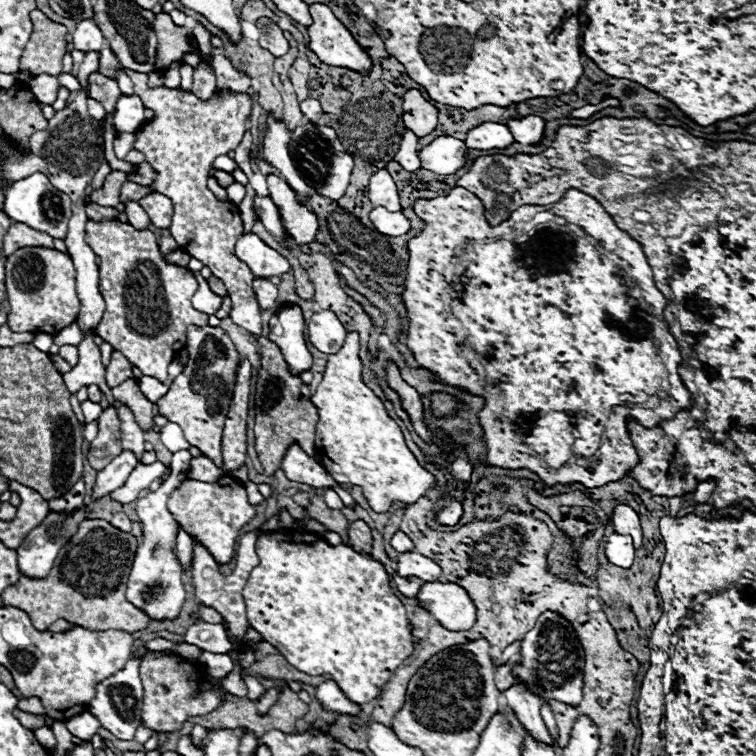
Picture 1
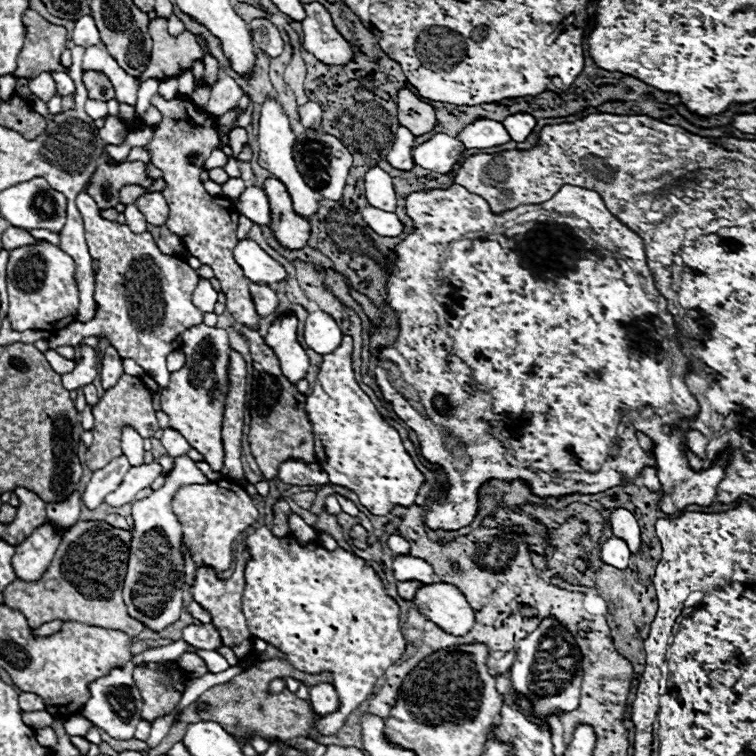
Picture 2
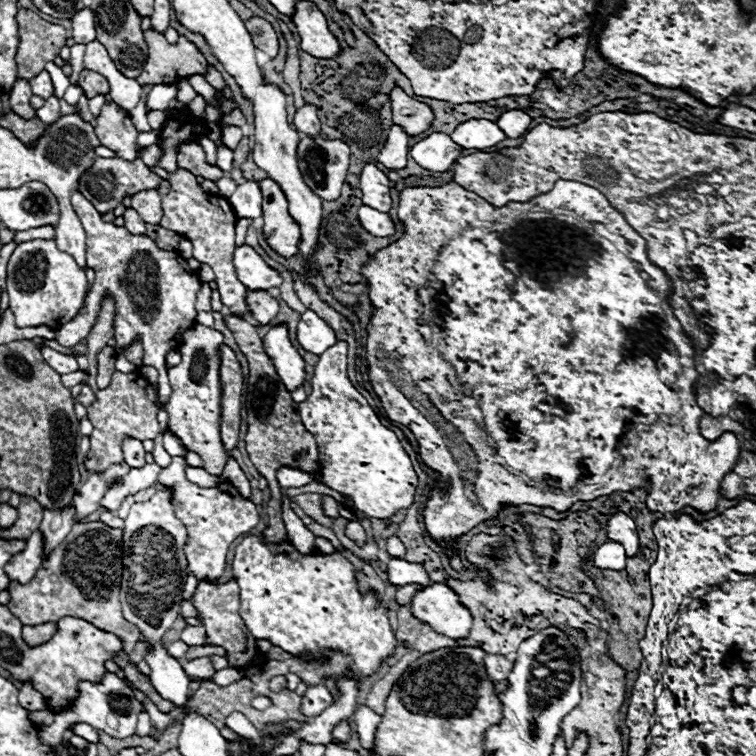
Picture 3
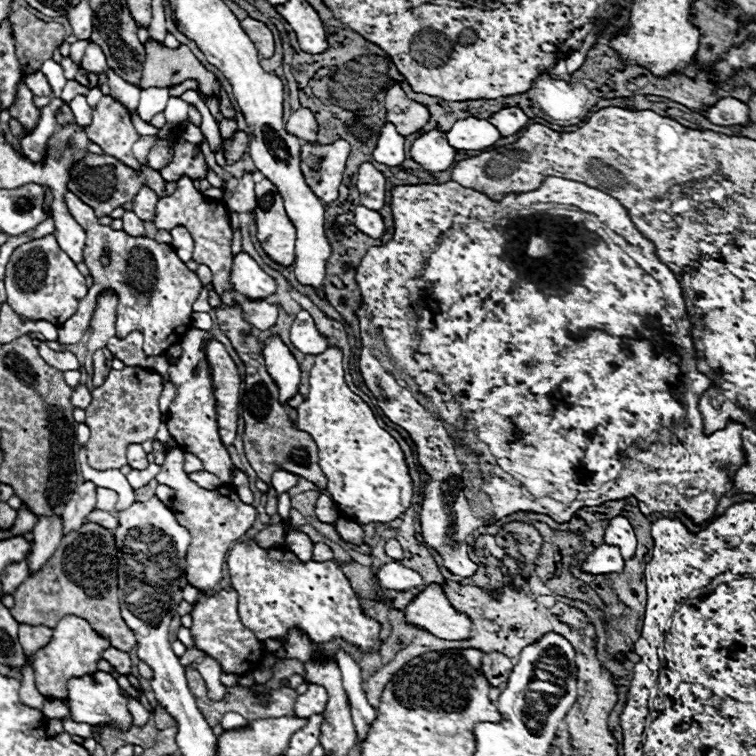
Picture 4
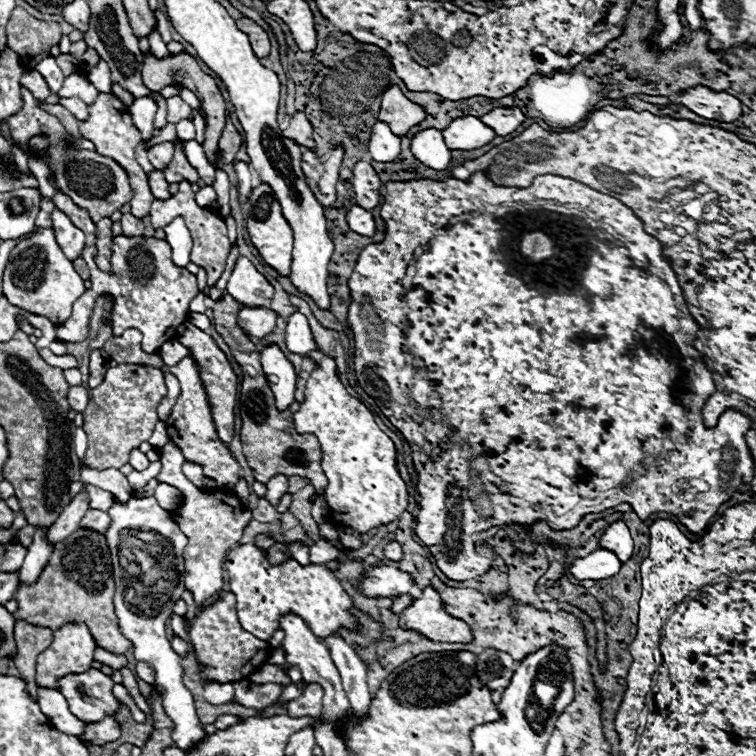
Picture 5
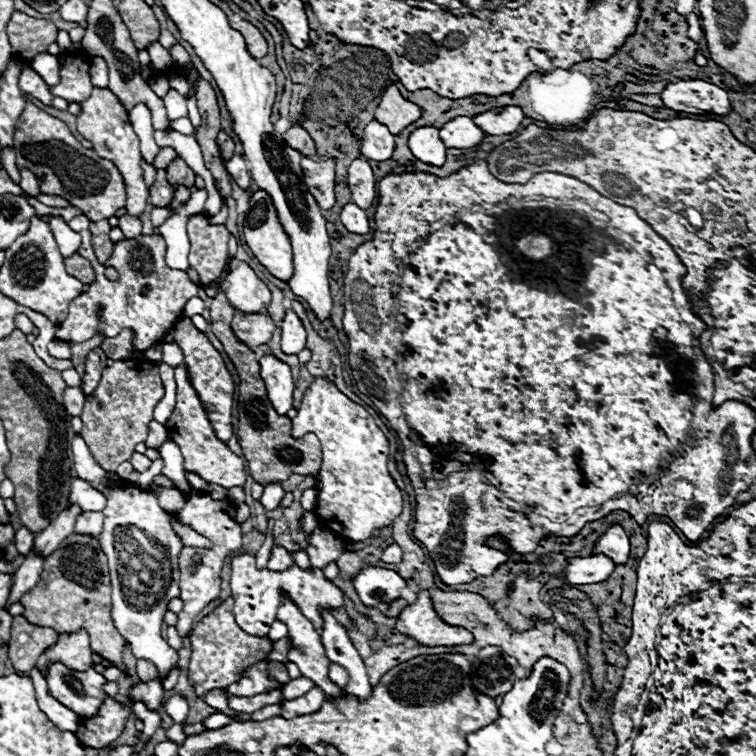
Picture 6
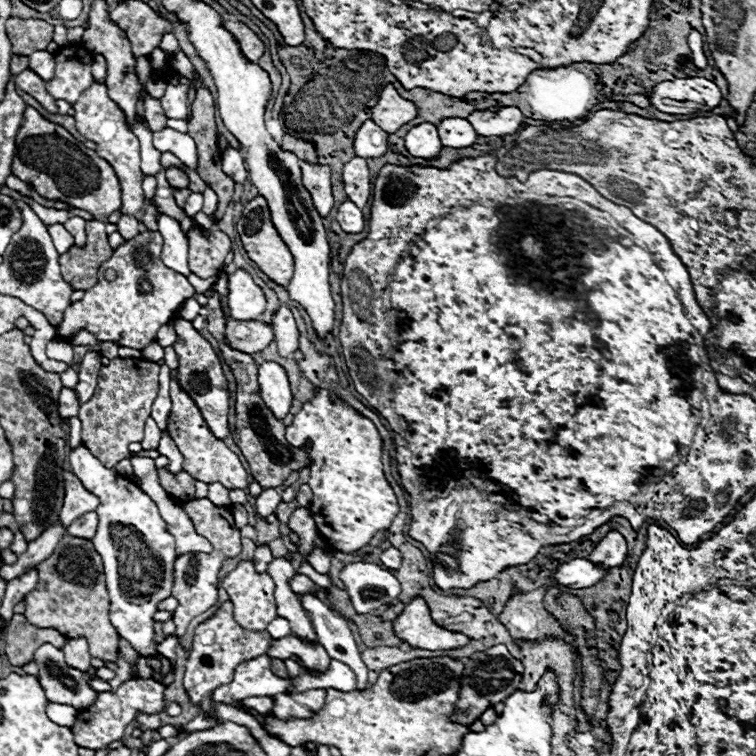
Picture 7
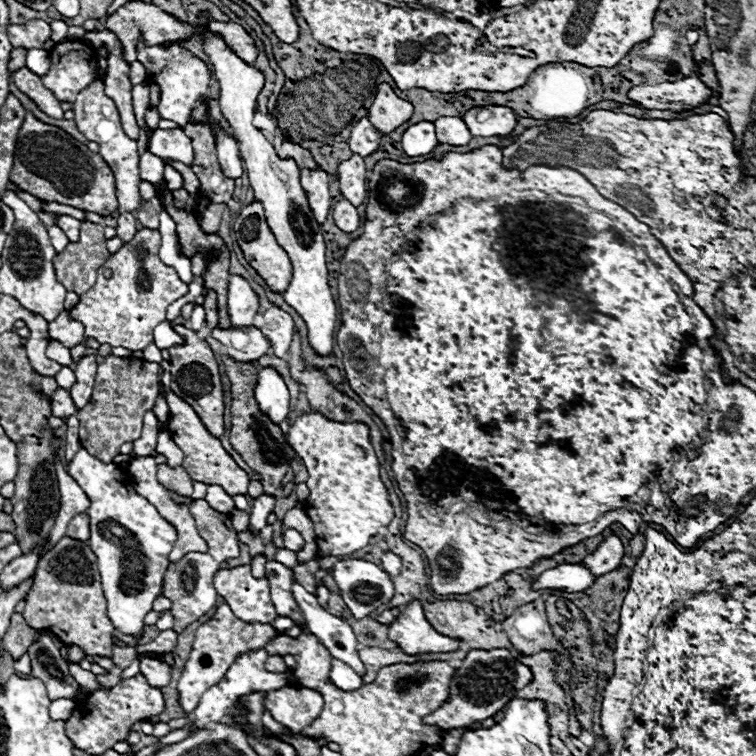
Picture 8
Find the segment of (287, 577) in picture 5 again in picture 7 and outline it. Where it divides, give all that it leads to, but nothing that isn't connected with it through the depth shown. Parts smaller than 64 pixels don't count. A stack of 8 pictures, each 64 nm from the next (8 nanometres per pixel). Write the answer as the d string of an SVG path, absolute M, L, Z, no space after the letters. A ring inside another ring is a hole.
M240 560L238 566L224 578L224 588L234 604L234 618L246 630L266 630L266 626L278 616L274 602L274 580L266 572L256 572L252 560ZM296 572L290 578L290 588L294 588L296 596L302 596L302 594L312 594L314 596L314 588L318 590L318 586L306 574L300 574L300 572Z

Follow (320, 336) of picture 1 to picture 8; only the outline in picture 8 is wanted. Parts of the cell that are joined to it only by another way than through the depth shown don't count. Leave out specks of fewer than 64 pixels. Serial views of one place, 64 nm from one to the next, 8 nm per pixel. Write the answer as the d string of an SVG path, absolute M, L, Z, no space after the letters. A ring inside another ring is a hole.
M270 308L264 314L266 324L262 326L262 332L268 336L270 346L274 348L274 354L278 358L284 358L290 350L290 344L294 340L294 320L288 312L280 308Z

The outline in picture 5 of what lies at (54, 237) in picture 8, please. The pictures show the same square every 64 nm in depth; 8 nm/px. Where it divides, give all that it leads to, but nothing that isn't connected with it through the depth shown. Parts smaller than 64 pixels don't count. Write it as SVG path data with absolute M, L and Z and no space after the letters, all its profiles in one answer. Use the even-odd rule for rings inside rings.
M62 210L54 212L52 230L54 230L56 242L58 242L58 246L62 246L62 252L66 254L66 258L70 258L70 260L80 258L86 236L84 236L84 232L80 228L76 228L72 224L72 220Z

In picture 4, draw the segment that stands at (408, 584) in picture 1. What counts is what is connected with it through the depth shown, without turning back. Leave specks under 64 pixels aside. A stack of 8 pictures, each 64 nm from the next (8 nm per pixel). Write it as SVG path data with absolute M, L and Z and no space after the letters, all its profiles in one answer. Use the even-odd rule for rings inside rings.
M404 590L404 592L398 592L396 596L394 596L394 608L396 610L404 610L408 604L410 604L410 600L416 596L416 592L414 590Z

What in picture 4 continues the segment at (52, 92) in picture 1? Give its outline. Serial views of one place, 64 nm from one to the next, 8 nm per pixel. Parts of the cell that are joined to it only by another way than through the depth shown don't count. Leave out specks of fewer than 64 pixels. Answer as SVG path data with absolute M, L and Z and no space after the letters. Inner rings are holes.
M42 72L24 76L24 82L26 82L26 86L30 86L34 96L52 96L52 88L48 84L48 78Z

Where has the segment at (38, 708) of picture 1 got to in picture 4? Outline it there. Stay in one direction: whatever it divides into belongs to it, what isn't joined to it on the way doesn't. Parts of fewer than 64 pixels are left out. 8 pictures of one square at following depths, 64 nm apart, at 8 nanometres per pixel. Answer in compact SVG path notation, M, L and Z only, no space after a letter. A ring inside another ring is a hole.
M30 666L22 670L20 698L22 698L22 704L24 706L34 706L34 708L42 708L44 706L44 696L34 686L34 672L32 672Z

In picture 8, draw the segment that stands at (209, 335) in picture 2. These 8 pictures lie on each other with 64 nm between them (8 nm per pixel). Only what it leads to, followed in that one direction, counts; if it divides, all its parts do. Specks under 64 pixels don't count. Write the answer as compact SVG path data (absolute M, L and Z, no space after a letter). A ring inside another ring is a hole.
M172 390L168 392L168 406L170 406L170 418L168 418L168 432L172 436L172 440L178 444L180 450L184 450L184 462L182 468L190 474L192 480L204 482L204 484L218 484L222 486L230 496L234 494L246 494L250 478L248 474L234 462L234 458L222 448L222 442L218 438L214 438L206 426L202 424L202 420L198 418L196 410L184 402L180 396L176 396Z

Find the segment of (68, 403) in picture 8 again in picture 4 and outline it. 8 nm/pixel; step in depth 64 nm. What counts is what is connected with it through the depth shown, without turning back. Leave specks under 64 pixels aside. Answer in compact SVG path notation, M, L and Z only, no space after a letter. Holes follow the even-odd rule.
M78 386L78 388L74 388L70 400L72 400L74 408L86 408L92 402L92 394L86 386Z

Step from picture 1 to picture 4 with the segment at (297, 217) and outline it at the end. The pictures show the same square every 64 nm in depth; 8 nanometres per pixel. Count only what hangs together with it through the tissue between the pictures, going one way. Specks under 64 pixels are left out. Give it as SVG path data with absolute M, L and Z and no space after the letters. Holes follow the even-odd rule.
M260 180L256 184L258 208L256 208L256 230L258 240L266 254L278 264L294 262L294 244L296 244L296 228L286 216L284 202L270 180Z

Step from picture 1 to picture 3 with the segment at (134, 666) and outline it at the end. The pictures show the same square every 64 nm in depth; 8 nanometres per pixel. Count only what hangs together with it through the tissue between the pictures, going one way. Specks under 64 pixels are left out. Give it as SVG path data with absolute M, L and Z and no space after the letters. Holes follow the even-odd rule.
M106 672L98 682L80 682L80 696L76 698L74 706L62 714L58 714L52 722L52 726L40 728L40 738L42 742L56 746L62 740L62 734L66 728L74 722L86 722L96 730L104 730L106 734L114 738L128 738L136 730L138 714L142 712L142 704L136 700L132 688L124 682L124 678L118 678L114 672Z

